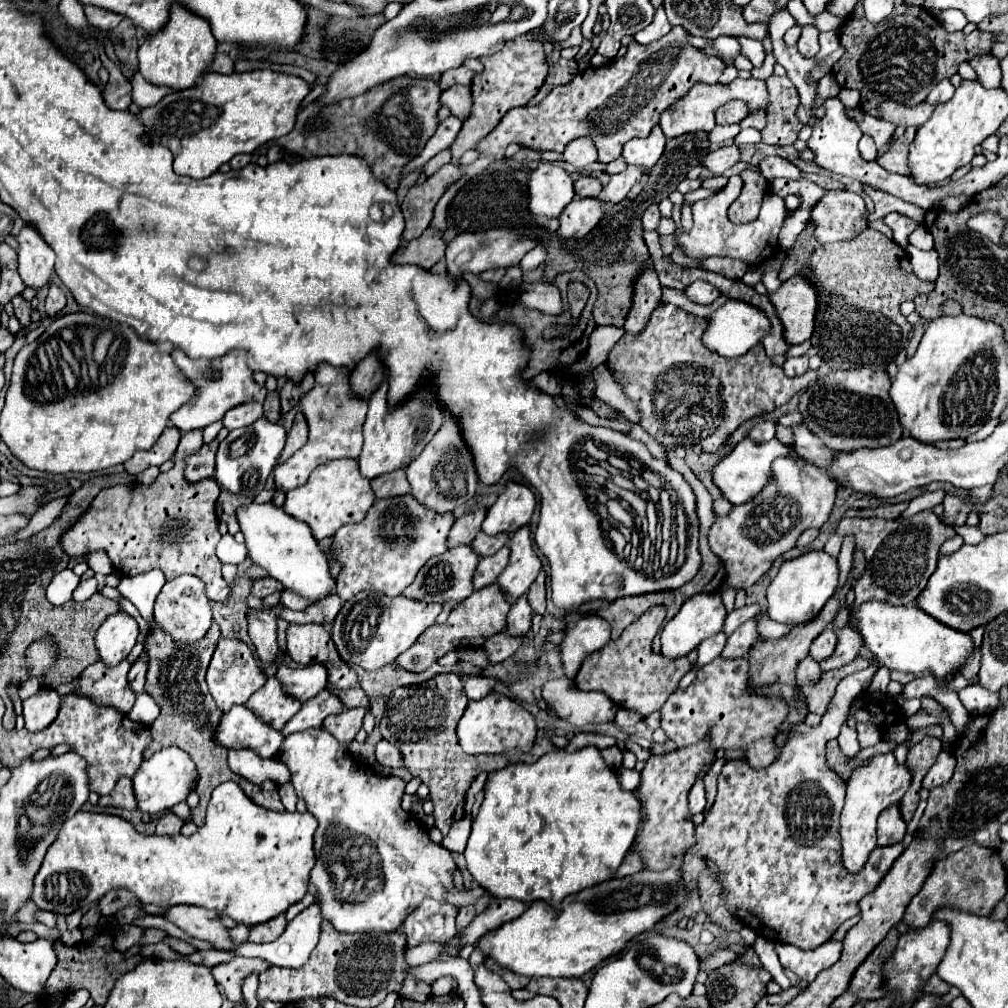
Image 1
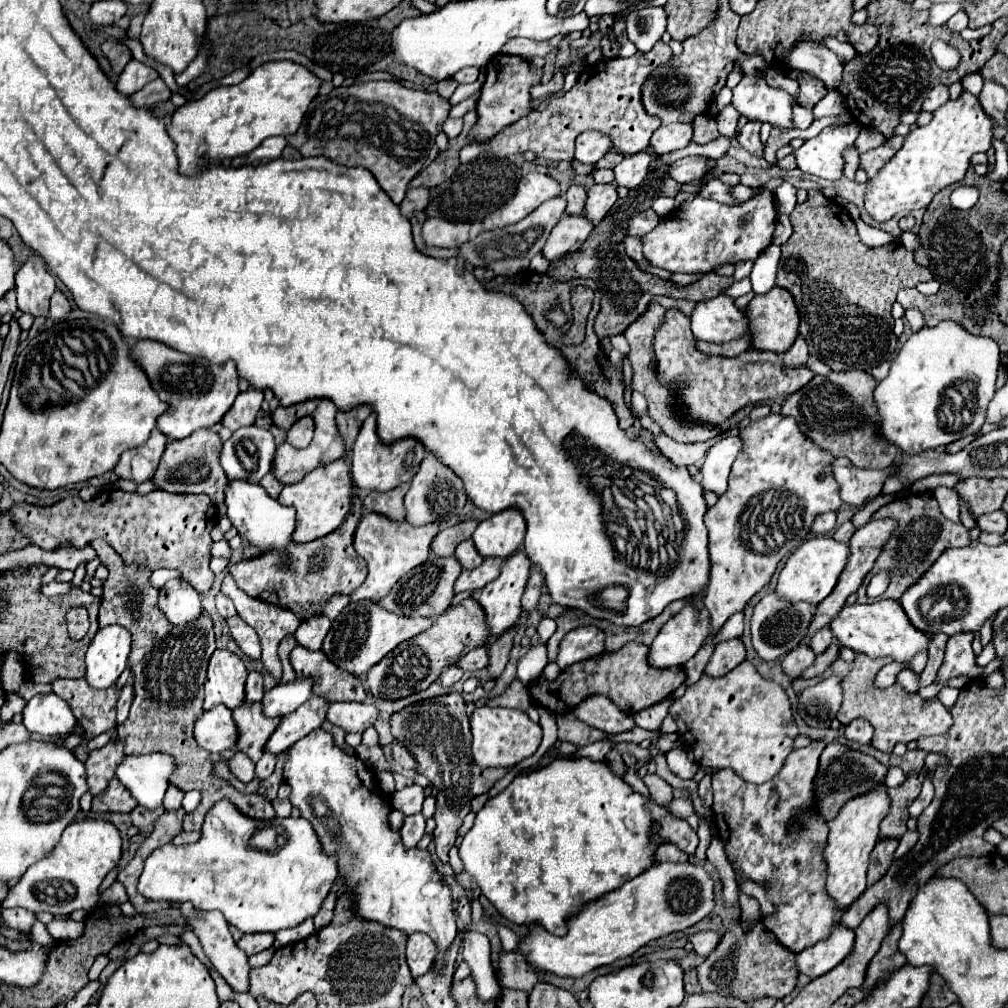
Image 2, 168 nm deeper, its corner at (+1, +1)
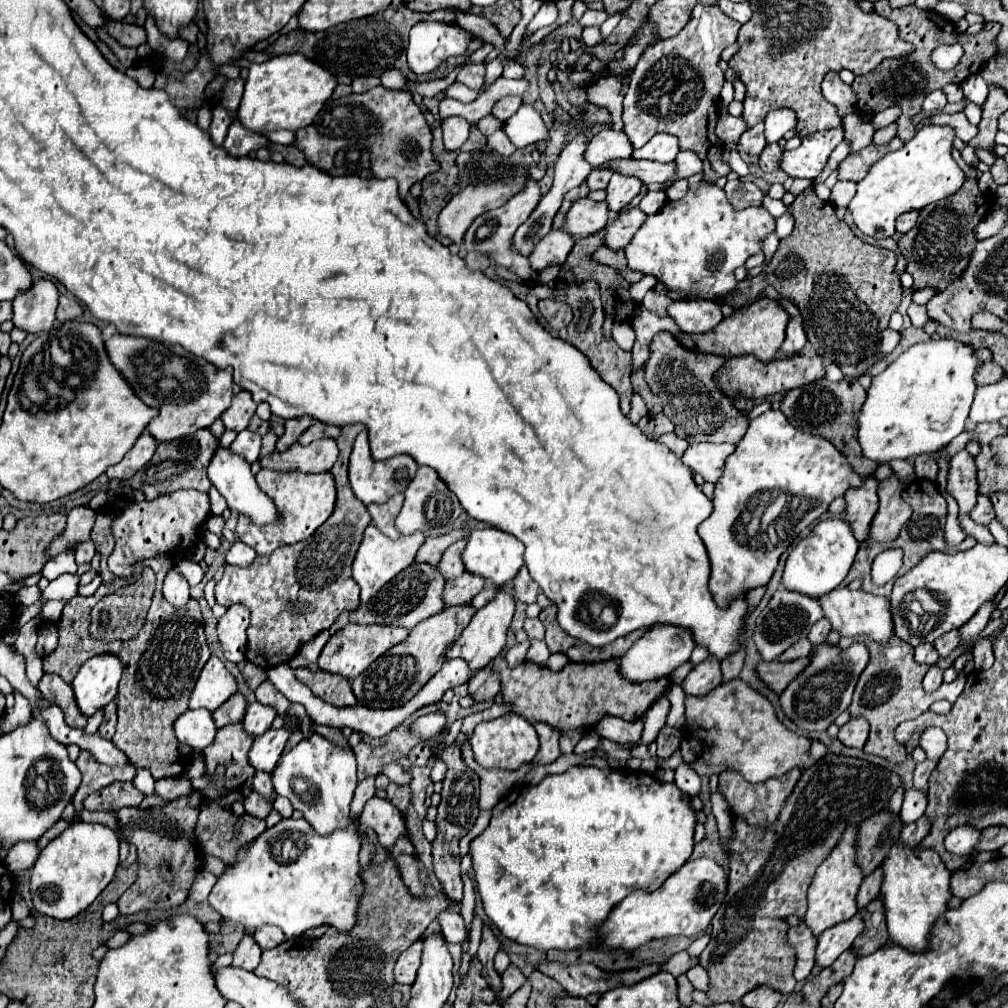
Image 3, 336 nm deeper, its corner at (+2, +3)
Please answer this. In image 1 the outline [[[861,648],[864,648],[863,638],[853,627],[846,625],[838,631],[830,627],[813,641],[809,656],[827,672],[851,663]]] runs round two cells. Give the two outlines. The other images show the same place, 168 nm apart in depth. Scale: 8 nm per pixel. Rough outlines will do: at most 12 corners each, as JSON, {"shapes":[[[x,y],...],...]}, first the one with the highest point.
{"shapes":[[[848,625],[837,631],[831,657],[819,663],[823,672],[851,663],[864,648],[859,632]],[[834,627],[826,628],[813,641],[809,656],[821,663],[837,647]]]}

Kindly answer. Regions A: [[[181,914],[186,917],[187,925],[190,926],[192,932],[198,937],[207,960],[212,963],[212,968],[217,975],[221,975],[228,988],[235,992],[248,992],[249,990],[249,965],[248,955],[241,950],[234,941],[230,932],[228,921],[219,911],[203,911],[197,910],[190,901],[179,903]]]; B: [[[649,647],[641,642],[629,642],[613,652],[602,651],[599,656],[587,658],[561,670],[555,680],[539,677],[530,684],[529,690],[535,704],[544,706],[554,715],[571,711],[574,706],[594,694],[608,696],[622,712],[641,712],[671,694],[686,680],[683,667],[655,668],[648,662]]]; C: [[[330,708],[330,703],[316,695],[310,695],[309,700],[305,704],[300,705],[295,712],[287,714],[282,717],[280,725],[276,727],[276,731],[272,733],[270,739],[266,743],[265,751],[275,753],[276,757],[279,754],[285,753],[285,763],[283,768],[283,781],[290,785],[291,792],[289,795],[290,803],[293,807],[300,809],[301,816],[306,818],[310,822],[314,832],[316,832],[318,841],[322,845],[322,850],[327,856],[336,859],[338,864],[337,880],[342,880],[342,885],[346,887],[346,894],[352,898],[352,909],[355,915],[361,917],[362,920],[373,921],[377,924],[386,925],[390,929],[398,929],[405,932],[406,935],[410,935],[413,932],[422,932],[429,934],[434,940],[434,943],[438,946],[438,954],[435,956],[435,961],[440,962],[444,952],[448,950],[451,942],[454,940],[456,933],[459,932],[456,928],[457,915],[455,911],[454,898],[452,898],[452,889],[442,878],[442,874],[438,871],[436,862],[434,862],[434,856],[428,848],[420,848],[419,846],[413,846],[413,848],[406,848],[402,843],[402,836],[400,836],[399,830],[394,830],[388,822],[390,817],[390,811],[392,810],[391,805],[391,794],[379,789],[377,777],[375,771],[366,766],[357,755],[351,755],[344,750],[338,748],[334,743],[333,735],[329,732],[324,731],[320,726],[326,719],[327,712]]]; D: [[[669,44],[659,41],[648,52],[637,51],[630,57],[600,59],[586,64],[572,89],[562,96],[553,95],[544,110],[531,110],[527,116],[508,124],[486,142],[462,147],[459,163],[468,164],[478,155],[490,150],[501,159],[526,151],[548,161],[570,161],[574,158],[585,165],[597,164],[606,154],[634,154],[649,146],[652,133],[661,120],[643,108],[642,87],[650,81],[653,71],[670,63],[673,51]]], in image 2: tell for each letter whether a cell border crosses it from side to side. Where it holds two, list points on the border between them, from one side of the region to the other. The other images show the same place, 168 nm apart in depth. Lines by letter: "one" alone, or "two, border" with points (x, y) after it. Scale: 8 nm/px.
A: one
B: one
C: two, border (320, 728), (312, 729), (300, 737), (285, 752)
D: two, border (607, 153), (610, 144), (608, 138), (597, 130), (586, 130), (574, 140), (572, 157)

